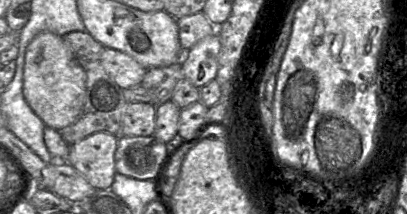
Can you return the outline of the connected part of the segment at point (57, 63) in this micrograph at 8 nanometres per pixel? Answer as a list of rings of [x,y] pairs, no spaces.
[[[37,34],[28,44],[23,71],[23,96],[44,125],[61,130],[80,116],[86,91],[86,73],[62,36]]]

